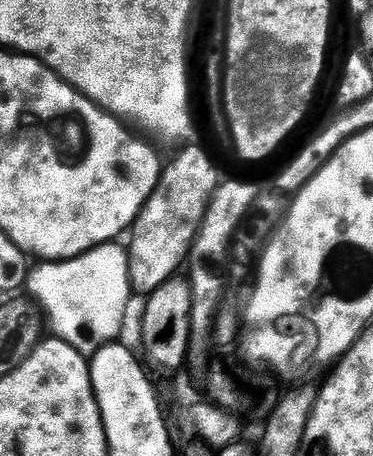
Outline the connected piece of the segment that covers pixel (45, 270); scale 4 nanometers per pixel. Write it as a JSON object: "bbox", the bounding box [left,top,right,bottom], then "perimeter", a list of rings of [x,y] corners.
{"bbox":[27,243,134,355],"perimeter":[[[109,243],[97,245],[68,261],[46,261],[36,266],[28,274],[27,292],[32,292],[35,304],[42,310],[50,329],[59,340],[70,343],[85,355],[97,353],[103,345],[111,345],[117,340],[124,316],[128,313],[128,300],[134,297],[132,280],[128,274],[128,251],[123,244]]]}

